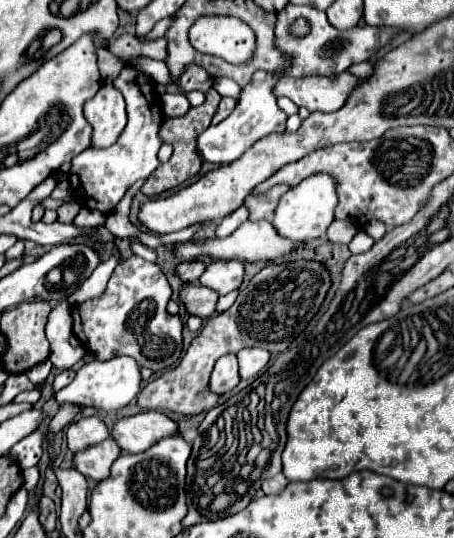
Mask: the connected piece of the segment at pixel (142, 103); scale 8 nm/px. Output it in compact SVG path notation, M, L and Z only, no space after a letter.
M126 65L120 71L120 75L114 79L114 85L116 89L122 91L126 99L128 125L124 127L120 139L112 147L106 147L106 149L88 147L76 159L72 159L72 171L68 175L74 197L82 197L78 199L82 201L82 205L94 207L104 215L114 211L114 207L120 203L120 199L136 181L148 179L158 169L160 165L158 149L162 145L158 131L164 117L160 111L160 95L156 91L156 83L152 81L152 77L138 71L132 65Z

